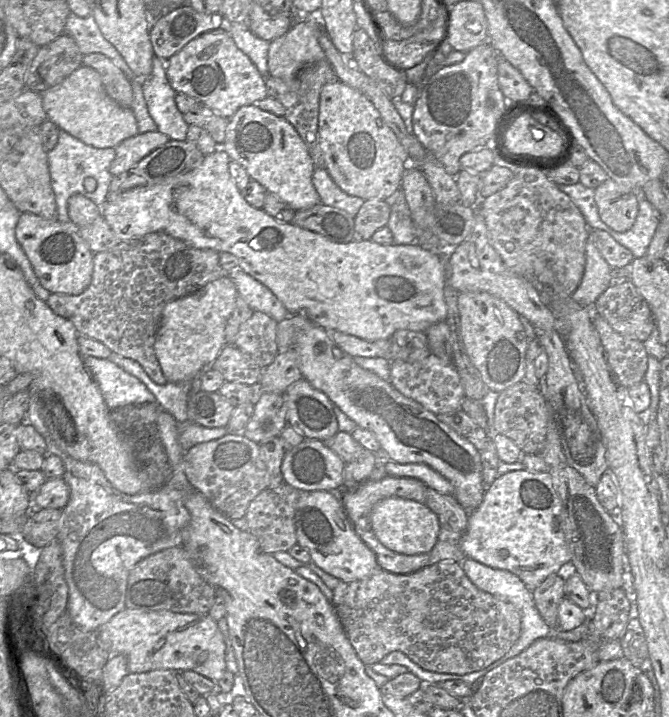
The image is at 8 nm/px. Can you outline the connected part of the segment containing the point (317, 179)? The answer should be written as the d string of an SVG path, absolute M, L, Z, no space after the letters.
M316 168L312 176L313 185L319 195L320 204L334 207L355 218L365 200L343 192L325 169Z

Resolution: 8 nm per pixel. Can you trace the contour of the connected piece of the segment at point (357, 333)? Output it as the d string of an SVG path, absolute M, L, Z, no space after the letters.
M219 147L215 153L205 156L200 166L183 175L119 195L111 196L109 191L108 199L101 207L101 215L121 241L164 232L198 249L235 255L239 269L268 287L289 314L303 315L325 330L375 341L389 339L400 329L425 332L431 325L446 320L447 250L445 255L441 255L439 252L443 251L416 243L381 245L371 240L335 243L292 223L279 222L244 199L230 175L230 162L230 156Z

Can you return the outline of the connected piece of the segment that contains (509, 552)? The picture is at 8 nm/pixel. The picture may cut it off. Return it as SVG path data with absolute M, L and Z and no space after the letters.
M520 470L498 476L485 491L481 504L469 512L461 549L468 558L517 575L531 592L549 575L569 571L570 552L562 528L562 502L551 475L548 472Z

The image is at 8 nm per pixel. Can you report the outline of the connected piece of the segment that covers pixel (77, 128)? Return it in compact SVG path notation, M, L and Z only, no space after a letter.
M81 65L60 84L43 92L42 106L47 119L60 130L95 148L115 148L139 133L133 110L122 107L111 99L99 74L88 66Z

